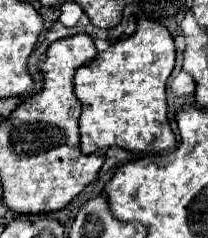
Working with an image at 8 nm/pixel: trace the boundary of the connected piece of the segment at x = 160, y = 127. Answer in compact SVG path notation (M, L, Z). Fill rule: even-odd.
M140 20L136 32L100 52L94 62L82 66L74 74L74 92L82 104L80 114L80 150L84 154L102 152L108 148L124 148L136 154L160 154L176 146L174 132L166 116L166 80L174 68L174 40L170 32L150 20Z

